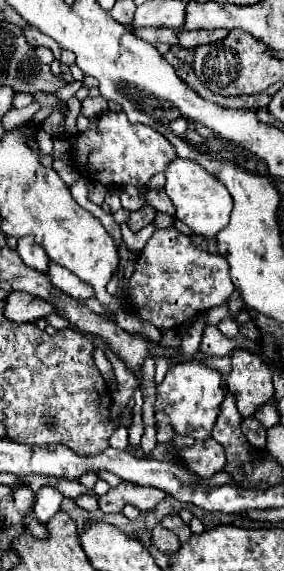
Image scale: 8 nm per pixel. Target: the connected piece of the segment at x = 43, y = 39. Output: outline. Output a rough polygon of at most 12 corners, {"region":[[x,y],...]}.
{"region":[[25,25],[23,33],[29,45],[45,45],[61,59],[59,45],[33,25]]}

